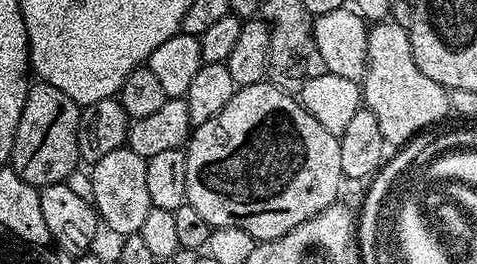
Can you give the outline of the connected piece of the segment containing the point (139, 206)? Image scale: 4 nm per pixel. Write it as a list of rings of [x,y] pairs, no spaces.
[[[129,146],[112,150],[112,154],[104,154],[104,158],[93,161],[89,169],[92,178],[92,205],[98,214],[98,219],[106,224],[118,235],[125,238],[141,233],[144,218],[148,218],[151,202],[148,198],[148,170],[146,169],[147,157],[133,152]]]

